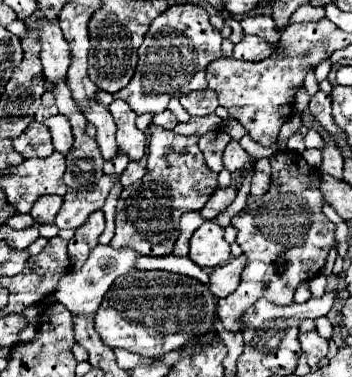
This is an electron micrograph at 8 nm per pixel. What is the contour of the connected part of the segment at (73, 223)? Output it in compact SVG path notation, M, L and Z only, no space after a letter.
M103 175L101 177L101 187L95 189L93 193L91 191L73 191L71 189L63 197L63 205L61 205L59 213L57 213L55 225L59 229L79 229L81 225L85 225L89 215L103 207L113 183L115 183L113 177Z

